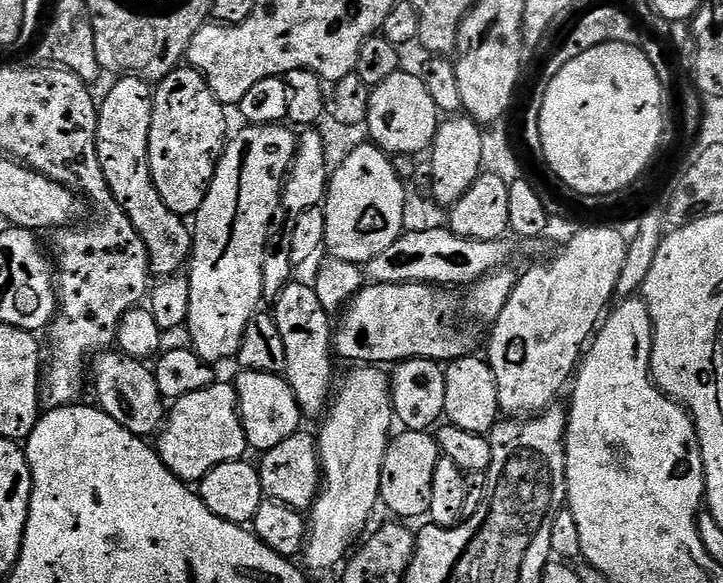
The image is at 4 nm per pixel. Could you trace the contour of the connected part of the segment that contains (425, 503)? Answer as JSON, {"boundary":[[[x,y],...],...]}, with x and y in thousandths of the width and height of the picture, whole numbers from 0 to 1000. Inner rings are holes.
{"boundary":[[[555,739],[537,756],[534,786],[528,792],[526,822],[526,864],[544,878],[544,887],[559,895],[571,895],[582,885],[591,887],[595,875],[595,839],[600,827],[600,799],[606,799],[610,774],[596,739]]]}

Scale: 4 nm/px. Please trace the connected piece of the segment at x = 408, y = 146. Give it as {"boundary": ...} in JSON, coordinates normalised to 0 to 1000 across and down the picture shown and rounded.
{"boundary":[[[555,120],[539,127],[534,141],[515,153],[512,182],[509,184],[509,230],[513,245],[520,252],[548,266],[575,268],[581,261],[591,262],[603,235],[603,221],[611,211],[611,196],[600,182],[600,168],[595,168],[595,154],[584,141],[574,122]]]}

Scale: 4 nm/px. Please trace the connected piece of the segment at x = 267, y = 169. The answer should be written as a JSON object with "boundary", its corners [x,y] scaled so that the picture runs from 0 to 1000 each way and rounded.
{"boundary":[[[344,213],[333,221],[326,235],[322,232],[311,245],[285,340],[271,362],[268,383],[264,386],[266,437],[263,458],[257,467],[263,484],[263,539],[257,571],[260,569],[261,580],[266,581],[266,602],[289,621],[320,619],[325,612],[326,602],[335,593],[335,573],[346,545],[354,540],[365,515],[362,443],[371,391],[376,386],[382,357],[387,352],[387,328],[391,326],[393,309],[404,286],[412,245],[411,228],[404,228],[408,225],[393,213]]]}

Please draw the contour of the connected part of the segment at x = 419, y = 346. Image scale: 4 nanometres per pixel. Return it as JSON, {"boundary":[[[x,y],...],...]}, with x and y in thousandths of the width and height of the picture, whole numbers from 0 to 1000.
{"boundary":[[[516,487],[499,494],[498,503],[487,513],[479,533],[474,537],[476,551],[466,554],[459,578],[459,595],[463,609],[476,617],[483,617],[487,628],[546,628],[555,624],[559,617],[602,617],[604,621],[624,621],[632,617],[635,611],[649,609],[647,583],[636,571],[636,563],[631,557],[631,521],[625,516],[625,508],[620,497],[604,497],[595,487]]]}

